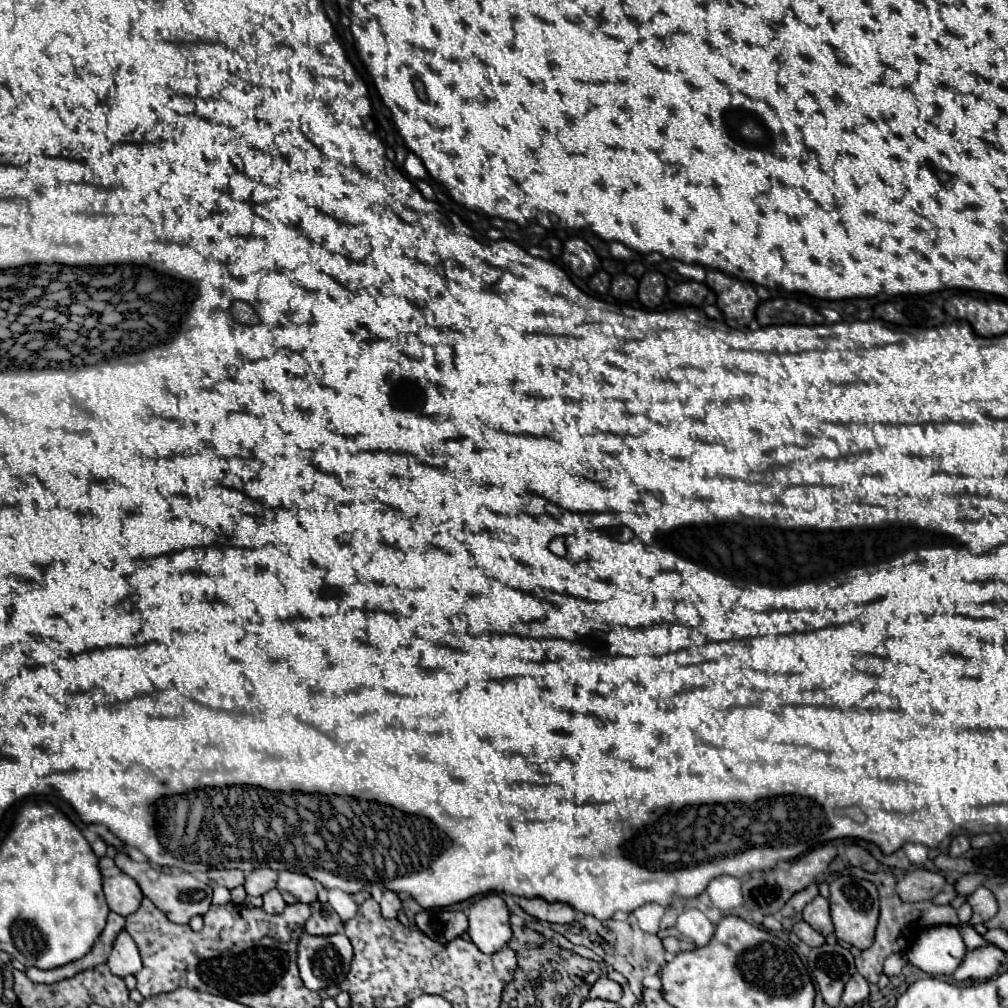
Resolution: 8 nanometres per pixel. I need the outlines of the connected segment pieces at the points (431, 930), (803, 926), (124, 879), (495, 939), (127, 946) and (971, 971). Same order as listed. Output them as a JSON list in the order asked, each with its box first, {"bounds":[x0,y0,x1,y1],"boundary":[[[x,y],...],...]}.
[{"bounds":[415,909,467,943],"boundary":[[[451,909],[421,911],[415,917],[415,923],[429,939],[439,943],[451,943],[451,939],[457,939],[467,931],[467,915]]]},{"bounds":[793,921,825,947],"boundary":[[[797,921],[793,925],[793,933],[809,947],[821,947],[825,943],[825,937],[821,933],[817,933],[811,925],[807,925],[805,921]]]},{"bounds":[103,873,143,917],"boundary":[[[121,873],[117,877],[103,879],[103,893],[105,893],[109,911],[119,913],[123,917],[135,913],[143,899],[139,885],[125,873]]]},{"bounds":[469,895,511,953],"boundary":[[[485,895],[469,907],[469,937],[483,953],[503,949],[511,939],[509,911],[499,895]]]},{"bounds":[107,931,141,977],"boundary":[[[121,931],[119,937],[115,939],[115,945],[107,959],[107,965],[109,965],[111,973],[117,977],[137,975],[141,971],[141,959],[139,959],[137,945],[127,931]]]},{"bounds":[953,925,1003,981],"boundary":[[[961,925],[961,935],[965,945],[975,945],[967,949],[967,955],[959,969],[953,973],[955,981],[965,981],[965,979],[991,979],[1001,961],[1003,961],[1003,951],[989,941],[985,941],[973,927]]]}]

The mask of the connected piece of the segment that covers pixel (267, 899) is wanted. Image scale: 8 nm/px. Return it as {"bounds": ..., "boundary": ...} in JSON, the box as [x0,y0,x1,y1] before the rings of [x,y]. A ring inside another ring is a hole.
{"bounds":[263,889,285,913],"boundary":[[[271,889],[263,895],[263,909],[267,913],[279,913],[285,909],[285,901],[277,889]]]}

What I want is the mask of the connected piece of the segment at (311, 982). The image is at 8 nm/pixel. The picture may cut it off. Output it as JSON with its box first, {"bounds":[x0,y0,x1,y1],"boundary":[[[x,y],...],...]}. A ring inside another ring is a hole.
{"bounds":[299,933,353,989],"boundary":[[[343,933],[329,937],[303,935],[299,941],[299,971],[307,989],[341,985],[351,969],[353,947]]]}

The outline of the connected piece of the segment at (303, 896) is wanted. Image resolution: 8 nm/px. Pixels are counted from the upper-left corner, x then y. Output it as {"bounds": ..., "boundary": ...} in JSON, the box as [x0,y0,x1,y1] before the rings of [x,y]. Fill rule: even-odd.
{"bounds":[277,871,317,903],"boundary":[[[281,871],[277,889],[283,893],[285,901],[291,903],[315,903],[317,901],[317,891],[315,891],[315,881],[307,875],[291,873],[291,871]]]}

